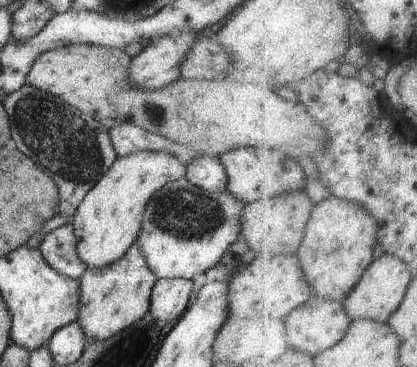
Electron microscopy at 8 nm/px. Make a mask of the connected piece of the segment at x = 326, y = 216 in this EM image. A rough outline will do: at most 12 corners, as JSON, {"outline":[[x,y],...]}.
{"outline":[[331,195],[300,257],[317,294],[343,303],[376,260],[377,216]]}

